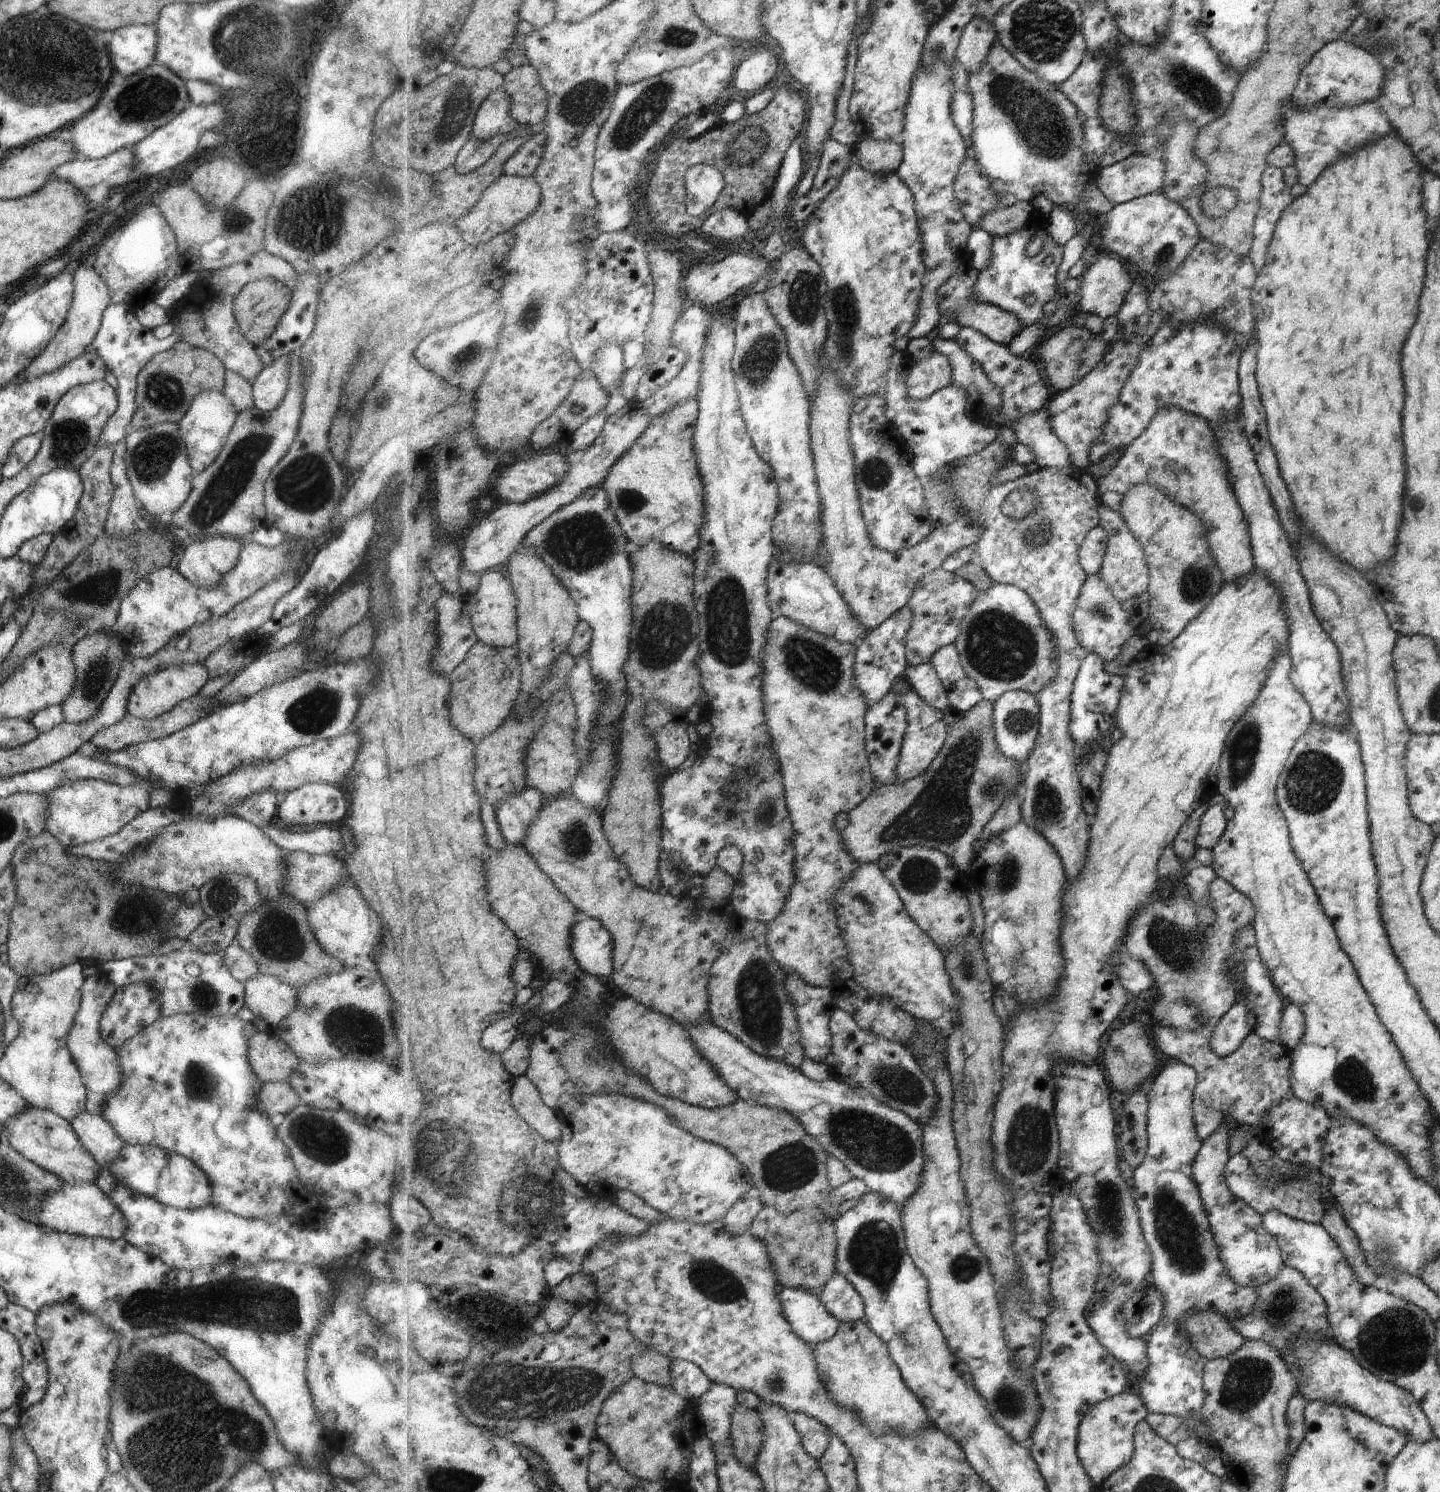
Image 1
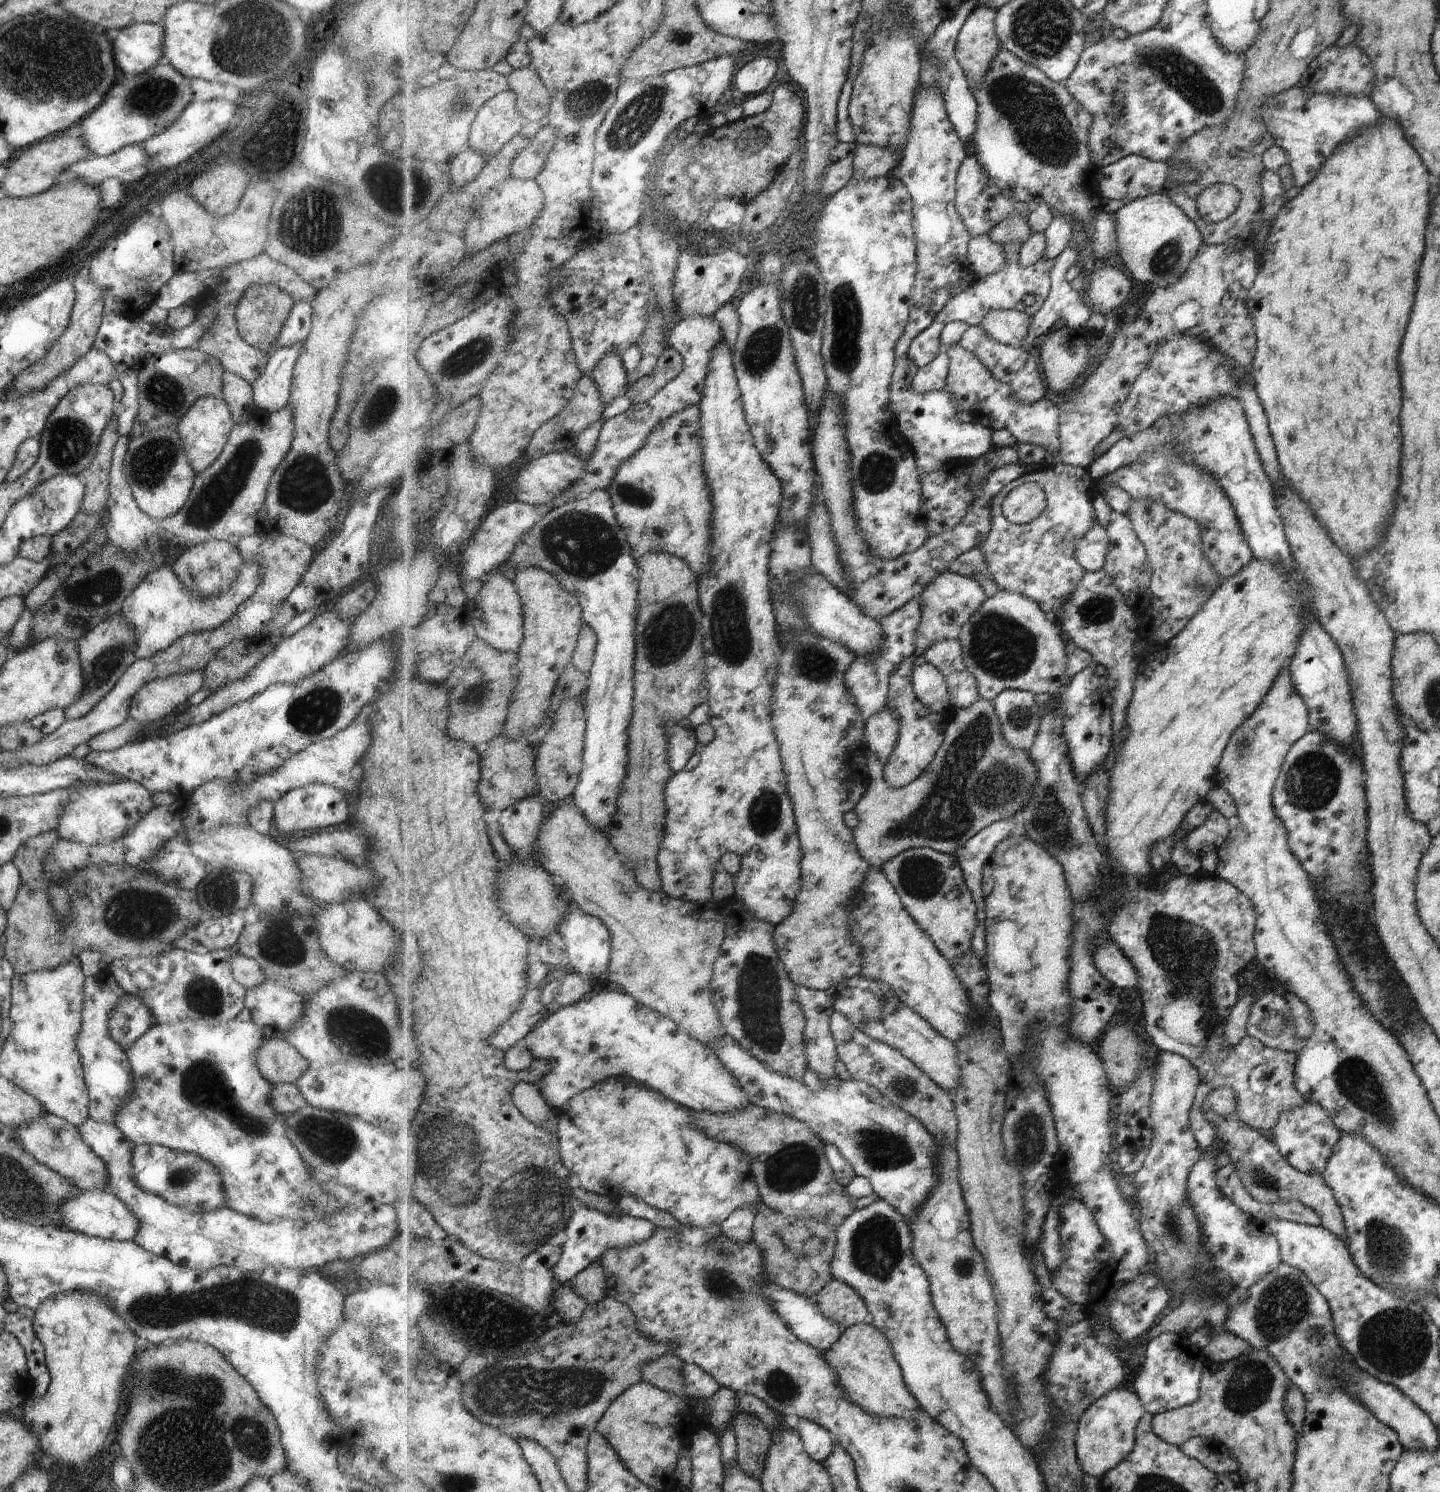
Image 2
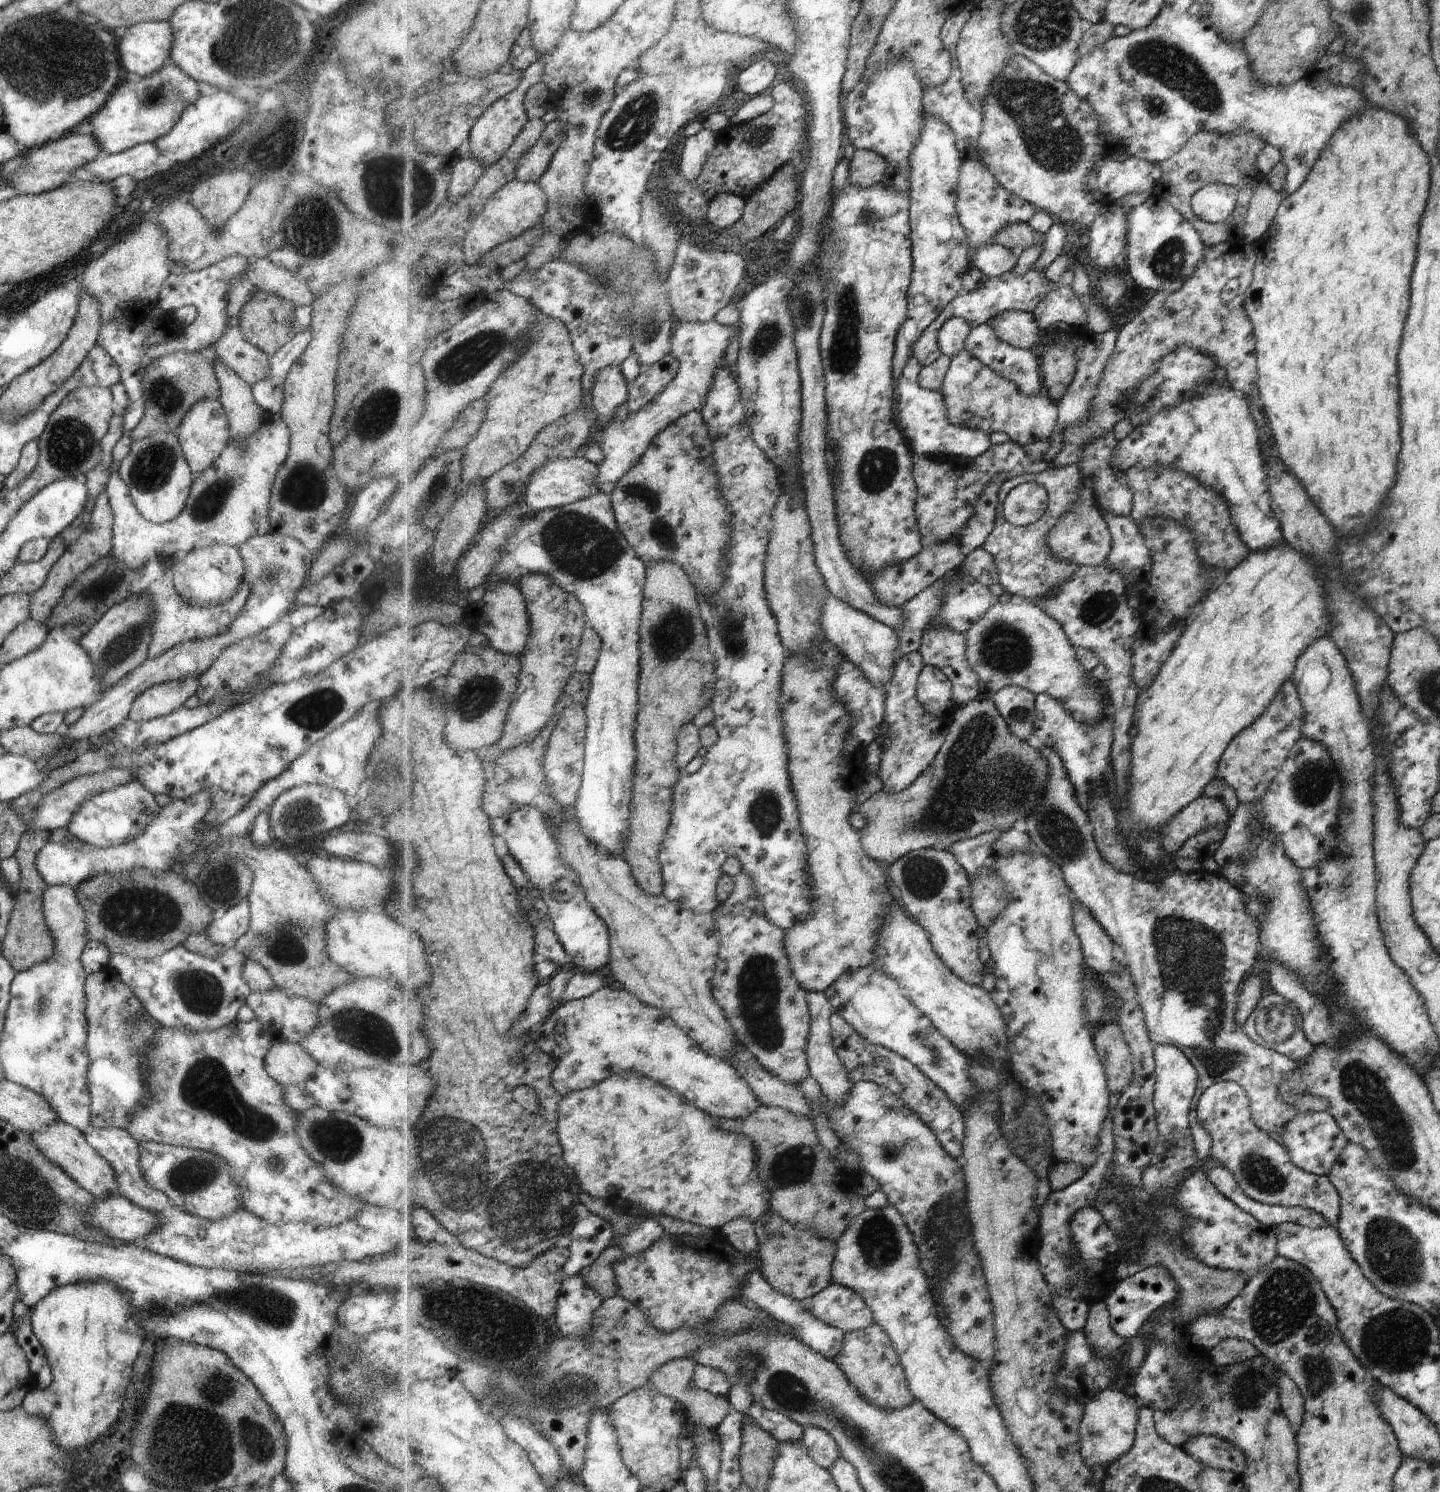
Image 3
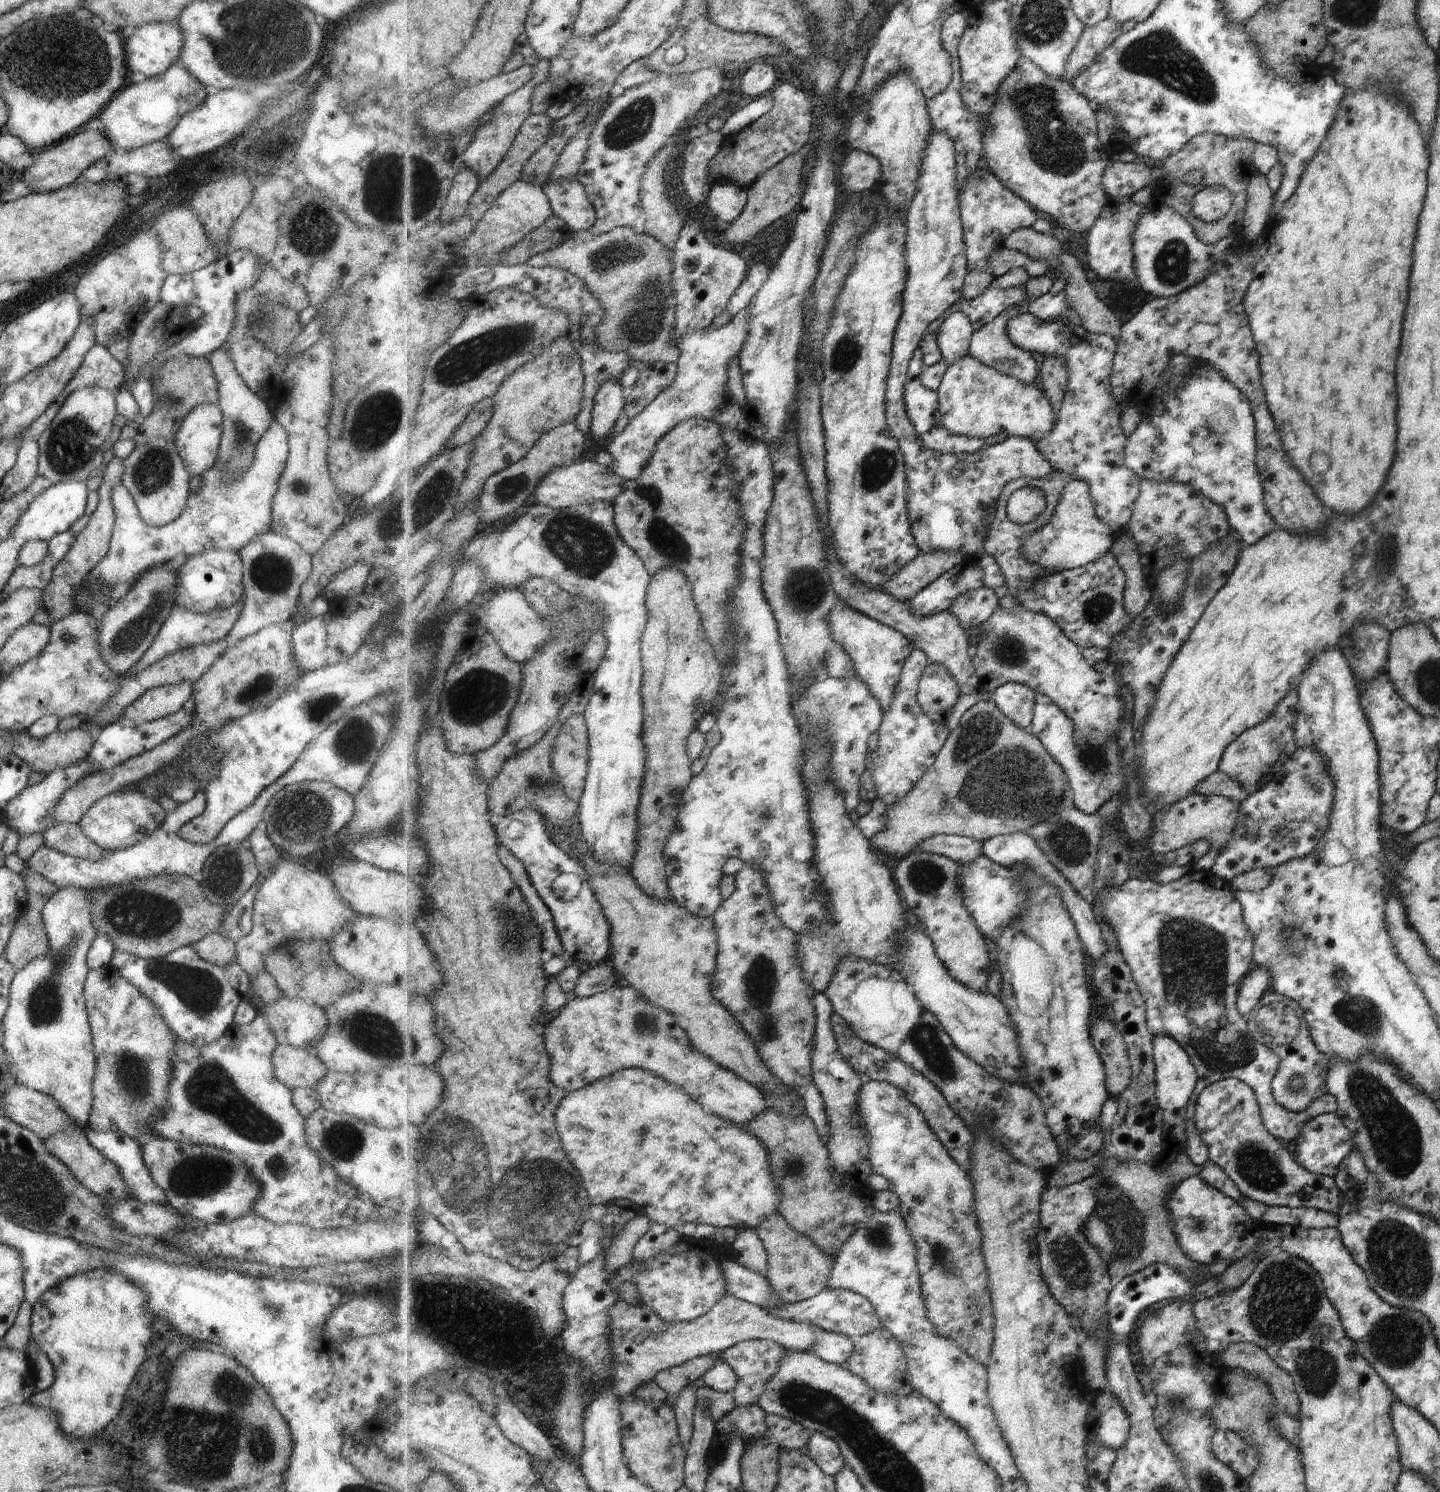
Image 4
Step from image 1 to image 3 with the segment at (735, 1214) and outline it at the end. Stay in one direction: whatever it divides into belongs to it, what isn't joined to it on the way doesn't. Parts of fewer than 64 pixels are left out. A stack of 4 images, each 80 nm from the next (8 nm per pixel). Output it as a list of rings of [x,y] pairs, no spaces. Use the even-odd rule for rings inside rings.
[[[737,1219],[726,1224],[721,1233],[745,1257],[759,1260],[760,1244],[754,1224],[747,1219]]]

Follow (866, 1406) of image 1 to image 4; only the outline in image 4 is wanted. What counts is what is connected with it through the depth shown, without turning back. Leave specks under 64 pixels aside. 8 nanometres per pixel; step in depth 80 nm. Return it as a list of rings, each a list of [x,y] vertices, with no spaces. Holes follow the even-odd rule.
[[[885,1328],[876,1330],[855,1339],[854,1345],[854,1351],[845,1367],[866,1380],[870,1387],[886,1395],[897,1397],[899,1400],[914,1391],[914,1386],[909,1379],[906,1354],[891,1331]]]

